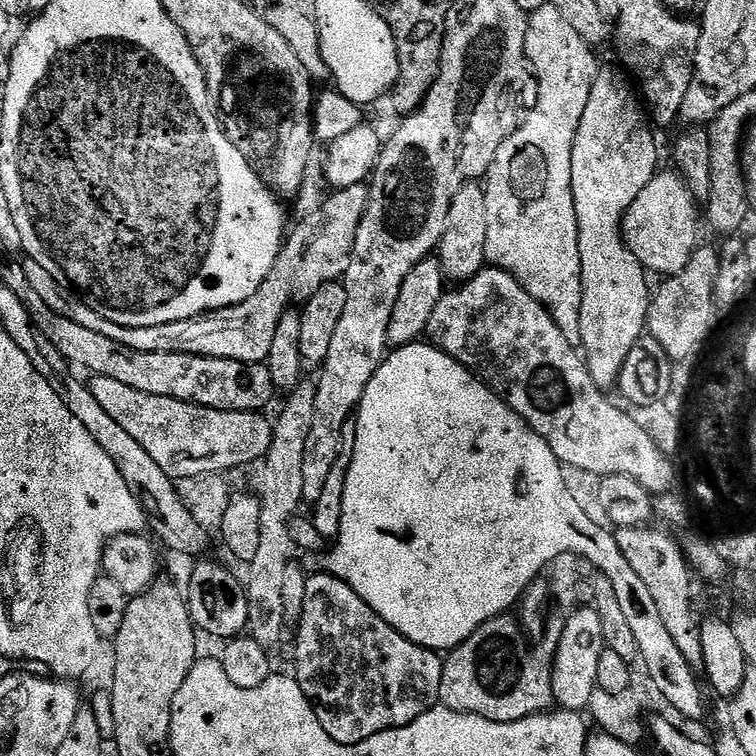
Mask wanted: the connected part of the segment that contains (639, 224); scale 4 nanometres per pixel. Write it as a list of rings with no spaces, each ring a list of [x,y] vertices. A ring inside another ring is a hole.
[[[672,170],[657,171],[656,177],[648,183],[646,190],[642,190],[638,198],[634,198],[630,210],[626,210],[624,215],[624,241],[634,254],[634,258],[638,258],[638,262],[645,270],[652,274],[657,272],[660,278],[667,278],[676,276],[688,265],[698,247],[696,235],[700,232],[700,224],[702,228],[702,216],[701,213],[700,216],[696,213],[696,208],[698,208],[698,201],[690,194],[690,190],[684,184],[684,179]]]

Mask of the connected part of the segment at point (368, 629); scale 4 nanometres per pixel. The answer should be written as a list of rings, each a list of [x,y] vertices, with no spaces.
[[[321,574],[308,576],[306,602],[295,629],[298,644],[298,658],[294,665],[296,681],[302,686],[302,694],[312,703],[314,714],[339,744],[361,744],[366,738],[374,738],[391,728],[401,728],[414,722],[431,708],[437,707],[442,686],[443,659],[431,648],[423,648],[407,640],[389,624],[346,582],[336,576]]]

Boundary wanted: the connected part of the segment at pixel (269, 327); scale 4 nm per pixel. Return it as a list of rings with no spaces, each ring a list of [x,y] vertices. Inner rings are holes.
[[[367,183],[335,189],[331,193],[333,196],[321,208],[314,209],[305,218],[304,224],[298,225],[293,232],[291,229],[270,274],[266,274],[262,286],[258,286],[256,293],[246,298],[246,302],[238,302],[229,308],[206,312],[203,316],[182,322],[149,328],[118,326],[118,322],[110,322],[110,318],[102,318],[102,314],[90,310],[90,306],[86,306],[79,296],[59,284],[43,266],[38,266],[38,262],[24,260],[26,278],[30,278],[30,286],[34,286],[50,310],[58,310],[58,314],[66,314],[66,318],[78,322],[78,326],[86,326],[86,330],[95,330],[105,338],[114,338],[114,342],[122,342],[122,346],[130,346],[136,352],[189,352],[199,356],[262,364],[267,361],[270,346],[274,343],[274,330],[278,330],[278,322],[285,312],[293,305],[303,305],[314,294],[318,294],[324,284],[339,281],[343,277],[352,257],[358,226],[366,214],[368,189]]]

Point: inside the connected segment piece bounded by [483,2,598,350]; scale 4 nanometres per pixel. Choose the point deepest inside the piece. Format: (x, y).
(531, 230)

